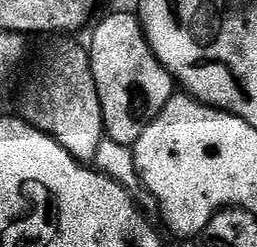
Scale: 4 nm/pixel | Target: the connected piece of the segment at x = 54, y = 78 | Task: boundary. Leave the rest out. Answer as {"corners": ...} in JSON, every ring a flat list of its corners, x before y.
{"corners":[[72,40,53,52,52,58,44,62,44,71,32,78,32,83,20,98,20,110,25,122,53,138,70,156,80,162,92,164,96,161,98,144,106,137,102,104,98,100,98,88,94,84,92,67,88,61,87,49,75,46]]}

